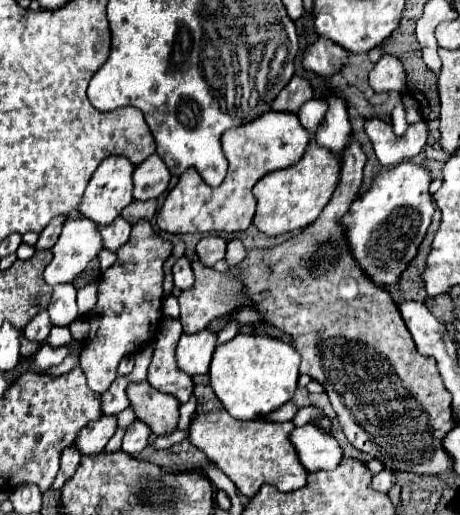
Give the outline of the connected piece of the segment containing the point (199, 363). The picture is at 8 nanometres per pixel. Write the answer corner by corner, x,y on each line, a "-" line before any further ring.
199,332
199,334
183,334
177,344
177,364
189,376
207,374
213,350
217,346
215,332

